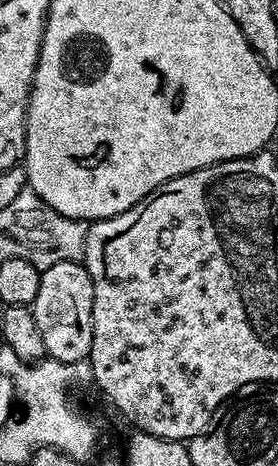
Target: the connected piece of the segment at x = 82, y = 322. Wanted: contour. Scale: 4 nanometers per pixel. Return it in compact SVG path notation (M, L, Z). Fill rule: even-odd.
M81 262L51 264L51 268L42 270L39 296L35 296L32 307L48 357L57 362L83 362L88 359L93 335L93 285Z

